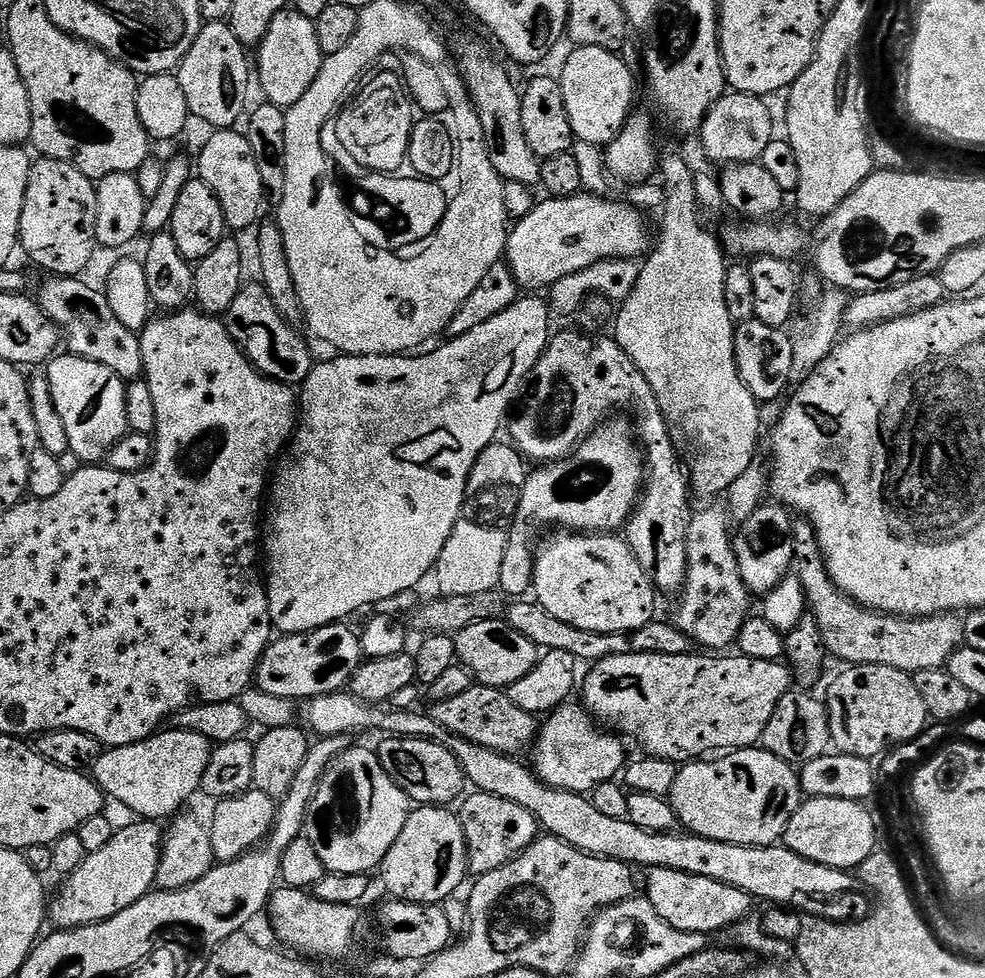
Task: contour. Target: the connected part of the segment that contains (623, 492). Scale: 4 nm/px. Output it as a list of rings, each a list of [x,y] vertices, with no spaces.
[[[612,418],[607,422],[597,426],[590,435],[583,437],[580,447],[576,449],[573,455],[568,456],[565,460],[553,460],[545,463],[537,470],[529,471],[528,480],[524,483],[524,489],[520,491],[520,505],[516,507],[515,527],[520,528],[556,528],[552,530],[571,530],[576,534],[612,534],[617,530],[623,529],[627,525],[632,512],[642,495],[642,485],[646,479],[646,465],[641,449],[638,447],[637,437],[634,435],[634,428],[631,423],[620,420],[624,418]]]

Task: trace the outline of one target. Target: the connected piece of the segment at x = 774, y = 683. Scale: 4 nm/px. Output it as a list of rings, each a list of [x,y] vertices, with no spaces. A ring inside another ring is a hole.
[[[622,654],[597,660],[589,667],[592,669],[588,677],[585,680],[583,677],[582,703],[592,719],[603,727],[629,741],[636,740],[643,755],[672,760],[677,766],[725,750],[757,747],[766,730],[766,722],[770,722],[770,714],[774,714],[774,706],[778,706],[780,699],[793,687],[793,676],[788,664],[739,654],[700,655],[704,656]]]

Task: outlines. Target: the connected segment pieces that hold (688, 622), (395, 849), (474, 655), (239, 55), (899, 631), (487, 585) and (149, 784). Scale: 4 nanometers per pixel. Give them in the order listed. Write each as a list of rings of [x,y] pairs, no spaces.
[[[720,502],[709,503],[701,512],[691,513],[686,538],[688,569],[678,596],[680,605],[676,608],[674,623],[693,645],[701,644],[704,650],[731,649],[738,630],[742,630],[742,622],[750,615],[750,593],[738,570],[733,537],[734,524],[728,521],[728,512]]]
[[[448,806],[413,807],[406,826],[402,826],[402,834],[398,834],[398,842],[382,858],[378,875],[393,900],[443,905],[449,897],[455,897],[464,876],[469,875],[468,851],[459,815]]]
[[[503,619],[486,622],[474,622],[466,630],[455,633],[456,658],[462,667],[472,675],[476,684],[485,684],[487,688],[506,690],[518,678],[526,678],[538,659],[538,649],[530,638],[522,638]]]
[[[207,21],[200,29],[198,38],[194,45],[187,52],[186,58],[177,68],[176,77],[182,92],[186,97],[189,115],[210,125],[214,130],[228,130],[239,117],[243,117],[246,107],[246,96],[248,94],[248,84],[250,82],[250,58],[246,56],[246,46],[239,42],[237,35],[234,34],[231,25],[227,21]]]
[[[807,522],[795,525],[794,575],[801,582],[807,600],[807,611],[813,616],[821,630],[822,642],[829,657],[837,656],[841,665],[869,664],[870,666],[894,666],[915,674],[922,670],[947,669],[948,660],[959,648],[965,647],[964,622],[959,615],[941,614],[905,618],[873,612],[851,600],[836,587],[824,565],[816,531]]]
[[[460,519],[454,526],[446,546],[442,546],[442,554],[434,569],[436,584],[440,587],[439,595],[457,596],[497,591],[502,574],[502,558],[506,558],[509,543],[509,533],[503,528],[487,528]]]
[[[157,731],[149,740],[105,750],[90,769],[92,779],[105,797],[109,801],[117,800],[122,807],[129,808],[133,817],[167,821],[183,809],[180,807],[192,795],[200,792],[202,774],[205,773],[206,762],[210,760],[214,747],[212,741],[193,732],[164,731]]]

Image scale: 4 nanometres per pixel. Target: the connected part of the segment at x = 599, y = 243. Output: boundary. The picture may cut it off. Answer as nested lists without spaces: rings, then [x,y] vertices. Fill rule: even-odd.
[[[577,194],[575,196],[565,196],[563,198],[544,198],[537,203],[534,210],[530,210],[530,214],[526,214],[526,218],[515,221],[511,225],[508,233],[508,247],[506,249],[506,263],[508,269],[512,271],[512,276],[516,280],[517,289],[527,290],[529,293],[536,294],[541,290],[539,288],[548,288],[551,284],[567,281],[568,277],[578,274],[582,270],[586,270],[590,266],[594,266],[600,260],[635,260],[639,261],[641,257],[649,251],[650,240],[648,244],[648,228],[644,225],[641,209],[632,207],[631,203],[624,202],[618,204],[614,200],[604,200],[603,195],[600,194]]]

